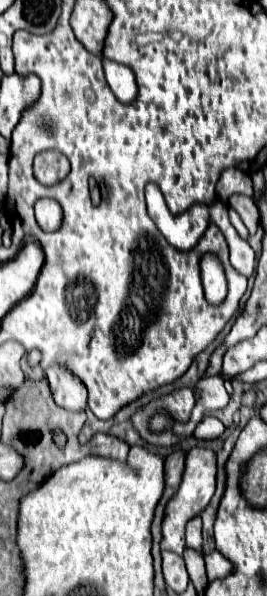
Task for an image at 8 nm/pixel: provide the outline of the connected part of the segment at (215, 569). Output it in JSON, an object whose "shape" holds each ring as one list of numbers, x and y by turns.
{"shape":[[218,550,206,554,206,572,208,572,208,580,214,580,218,576,228,576,234,570,234,564,224,558,224,554,220,554]]}

